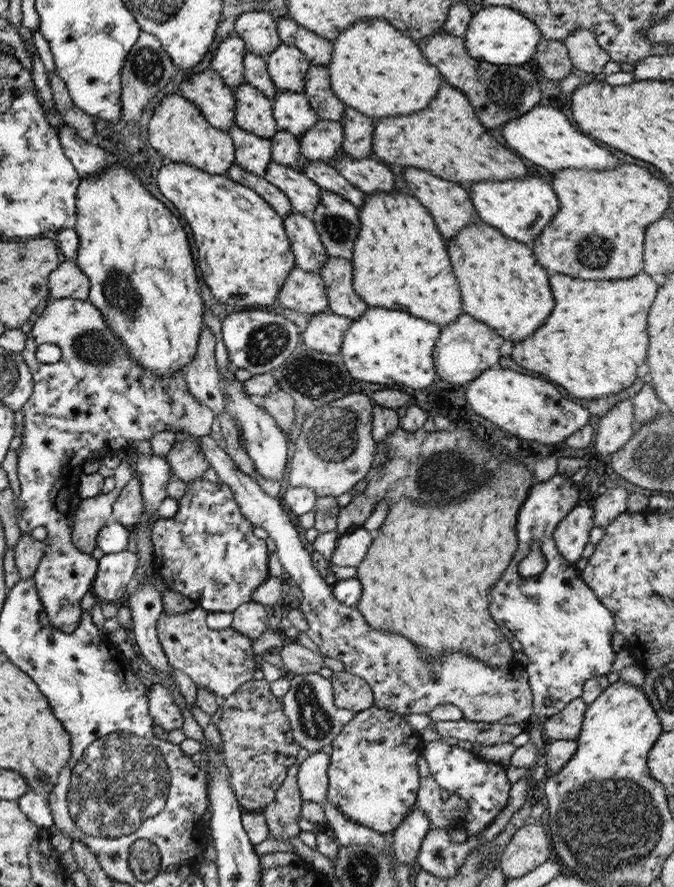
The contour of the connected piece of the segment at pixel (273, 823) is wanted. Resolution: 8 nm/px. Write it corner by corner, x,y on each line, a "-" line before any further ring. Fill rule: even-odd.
298,764
289,766
283,782
274,792
274,799
259,810
264,814
269,839
289,842
290,838
301,832
295,821
295,818
299,818
302,802
296,781
297,771

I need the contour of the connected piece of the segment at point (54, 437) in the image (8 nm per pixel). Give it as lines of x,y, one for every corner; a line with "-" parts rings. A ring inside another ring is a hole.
71,297
52,299
41,315
34,321
26,333
26,341
20,356
31,373
32,391
21,408
23,424
21,444
17,452
17,478
19,497
17,506
21,514
17,526
29,530
35,526
45,528
45,548
35,574
35,592
41,601
49,624
63,633
71,633
85,615
80,609
80,600
90,593
91,584
97,571
97,560
89,553
77,550
71,542
71,531
75,509
82,501
76,493
79,470
87,458
96,457
102,461
114,457
117,450
129,450
135,440
149,440
156,432
188,432
195,436
210,433
210,426
216,423
212,410
197,403
186,389
181,370
171,376
155,376
151,371
142,369
136,360
125,352
124,344
116,338
106,325
102,314
87,299
-
39,344
55,344
60,351
55,363
39,363
35,350

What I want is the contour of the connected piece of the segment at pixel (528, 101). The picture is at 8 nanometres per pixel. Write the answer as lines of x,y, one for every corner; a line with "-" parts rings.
439,28
432,35
419,40
417,45
421,54
437,69
443,82
455,86
467,96
475,116
485,128
497,128
508,120
523,116
540,102
539,86
529,69
479,62
468,55
462,37
455,38

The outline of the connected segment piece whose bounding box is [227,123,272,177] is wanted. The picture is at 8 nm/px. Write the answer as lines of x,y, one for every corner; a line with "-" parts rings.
233,123
227,132
234,147
234,162
247,172
264,176
267,163
272,160
270,155
270,140
239,128

